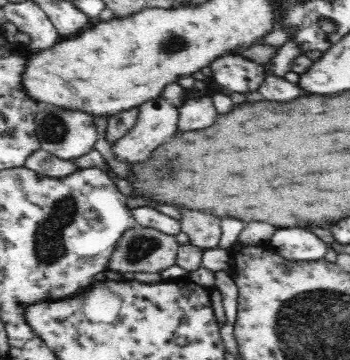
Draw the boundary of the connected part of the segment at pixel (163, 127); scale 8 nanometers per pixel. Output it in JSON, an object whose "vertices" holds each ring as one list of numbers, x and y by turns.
{"vertices":[[162,95,138,108,135,125,111,143,114,157,130,167,147,161,159,145,172,138,178,116,177,107]]}

